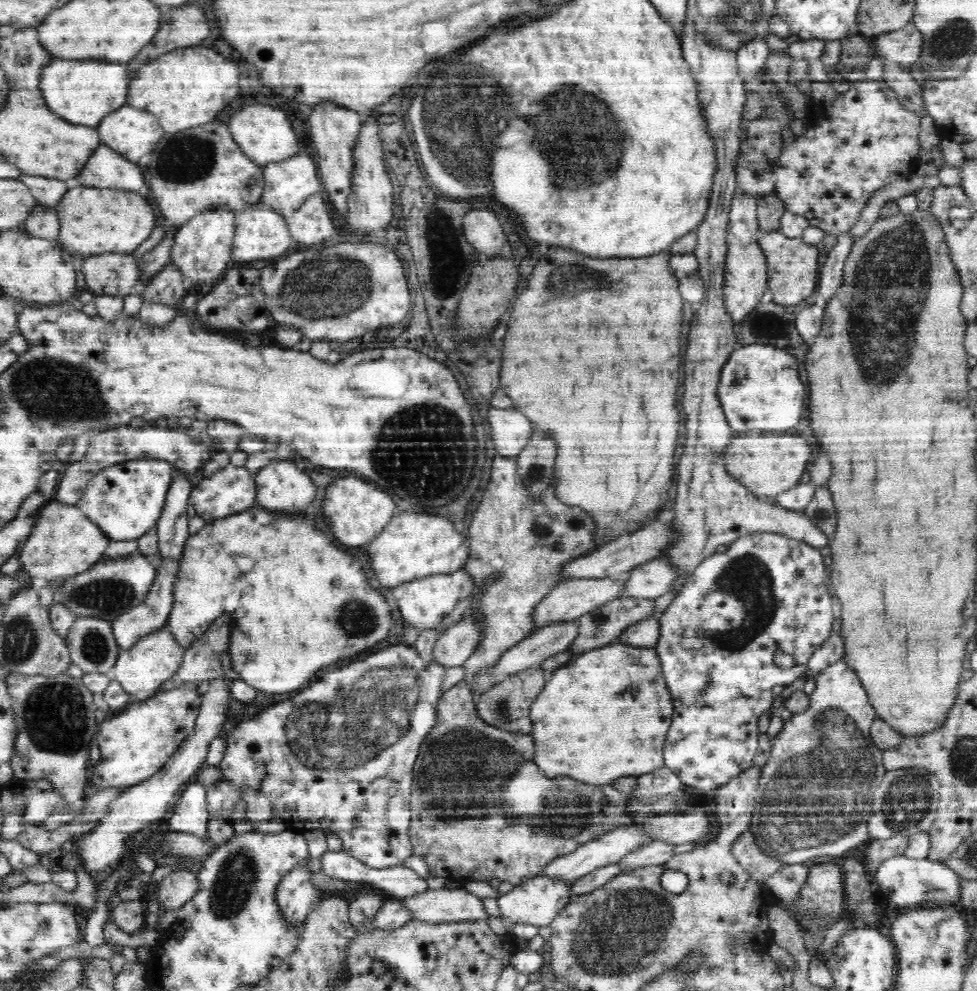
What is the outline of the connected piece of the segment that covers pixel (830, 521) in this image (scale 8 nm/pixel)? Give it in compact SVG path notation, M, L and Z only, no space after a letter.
M816 487L814 498L810 505L803 510L808 515L814 526L831 540L837 530L837 512L832 499L832 493L827 487Z

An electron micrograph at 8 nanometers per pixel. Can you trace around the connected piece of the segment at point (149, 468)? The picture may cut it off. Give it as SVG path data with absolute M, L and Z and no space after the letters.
M137 459L97 473L76 506L110 541L133 541L148 534L160 520L172 482L170 463L162 459Z

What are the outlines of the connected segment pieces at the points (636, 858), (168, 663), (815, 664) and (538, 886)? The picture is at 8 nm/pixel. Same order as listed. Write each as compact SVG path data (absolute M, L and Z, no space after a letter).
M653 840L650 844L642 846L640 850L626 854L620 862L616 863L618 863L620 867L624 867L626 872L630 872L638 867L656 866L656 864L660 865L668 862L668 859L672 856L676 856L674 854L674 845L664 844L664 842L660 840Z
M168 628L156 630L156 633L141 637L132 648L122 650L115 665L106 675L110 680L118 681L128 694L148 694L152 696L164 682L170 681L183 664L185 648L180 646Z
M835 628L828 637L808 659L807 669L804 676L808 679L818 677L822 670L834 664L837 660L844 657L844 638L843 634Z
M538 875L534 878L522 882L518 886L514 886L508 893L500 894L497 898L497 904L500 910L500 918L506 926L512 924L528 923L538 928L550 926L550 922L556 918L556 914L560 910L564 910L570 902L572 891L570 884L572 881L564 881L562 879L554 879L546 875Z

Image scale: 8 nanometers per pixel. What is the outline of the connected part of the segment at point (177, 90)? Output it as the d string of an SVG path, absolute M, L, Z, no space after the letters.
M201 45L189 47L184 50L172 51L135 71L135 76L129 78L127 104L151 113L156 117L164 133L177 134L187 129L196 129L198 126L208 125L214 122L218 114L236 100L242 92L240 86L236 86L240 80L240 70L236 63L216 54L210 48L202 48Z

